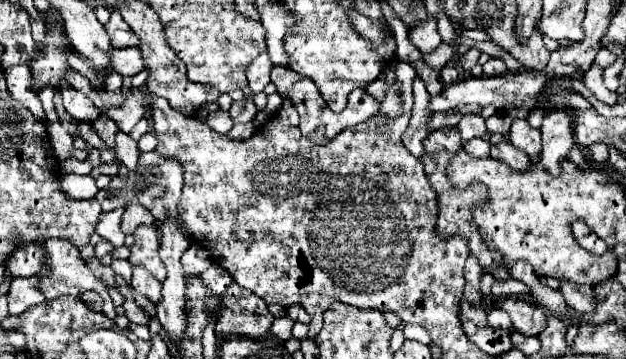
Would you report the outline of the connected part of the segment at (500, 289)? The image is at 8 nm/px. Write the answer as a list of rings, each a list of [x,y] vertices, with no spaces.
[[[499,279],[492,287],[492,294],[495,296],[528,295],[528,287],[514,279],[508,281]]]

